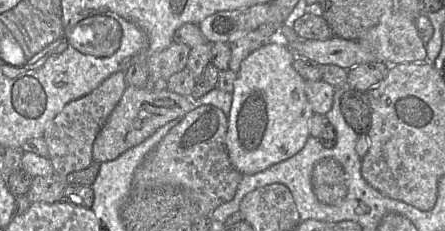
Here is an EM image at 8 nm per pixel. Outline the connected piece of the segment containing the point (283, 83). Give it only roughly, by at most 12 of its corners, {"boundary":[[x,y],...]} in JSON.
{"boundary":[[280,39],[241,63],[226,148],[242,175],[297,154],[314,115]]}

